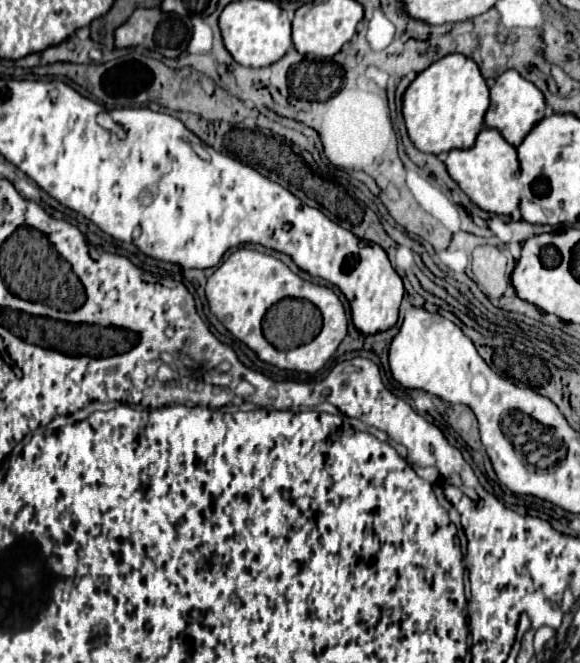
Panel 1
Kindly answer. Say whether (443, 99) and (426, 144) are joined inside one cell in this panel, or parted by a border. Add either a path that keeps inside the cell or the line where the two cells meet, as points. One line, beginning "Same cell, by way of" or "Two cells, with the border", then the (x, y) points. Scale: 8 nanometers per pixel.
Same cell, by way of (434, 130), (424, 141)

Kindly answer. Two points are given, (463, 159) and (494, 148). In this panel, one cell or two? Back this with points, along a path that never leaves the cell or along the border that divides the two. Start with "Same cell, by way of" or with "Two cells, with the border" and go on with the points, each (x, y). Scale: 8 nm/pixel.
Same cell, by way of (480, 159)

